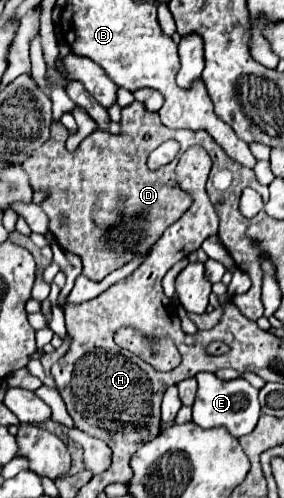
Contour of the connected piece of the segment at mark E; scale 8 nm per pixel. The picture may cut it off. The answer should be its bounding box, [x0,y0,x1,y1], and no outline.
[192,372,260,437]

